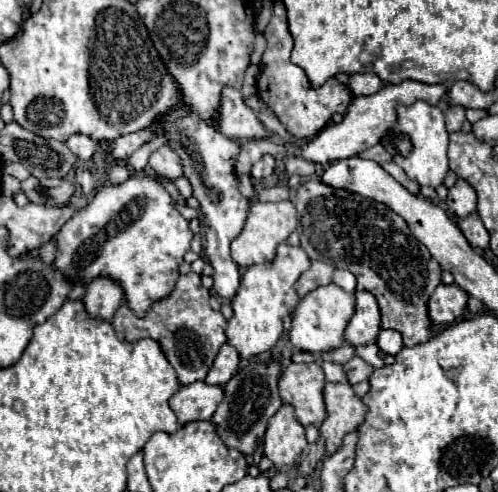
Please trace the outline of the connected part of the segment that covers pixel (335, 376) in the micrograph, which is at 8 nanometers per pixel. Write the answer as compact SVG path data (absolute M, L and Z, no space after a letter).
M323 362L321 366L325 366L325 378L327 378L327 382L343 382L345 380L345 374L343 374L343 370L341 370L339 364Z

